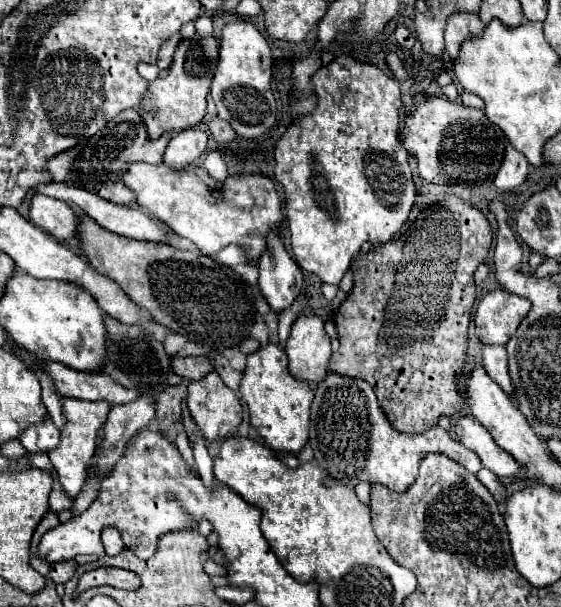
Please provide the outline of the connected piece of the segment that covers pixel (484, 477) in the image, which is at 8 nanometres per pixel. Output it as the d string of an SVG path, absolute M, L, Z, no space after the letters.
M482 469L482 471L476 473L476 477L482 485L486 485L494 493L494 497L500 497L498 499L500 503L504 503L504 485L498 483L498 477L494 477L494 473L490 473L488 469Z

